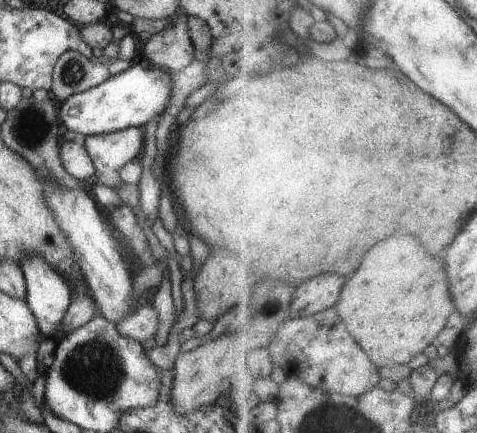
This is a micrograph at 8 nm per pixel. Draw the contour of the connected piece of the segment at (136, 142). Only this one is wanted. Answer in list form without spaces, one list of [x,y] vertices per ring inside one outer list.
[[[130,127],[118,132],[92,135],[81,139],[88,156],[94,163],[95,175],[98,177],[95,185],[103,184],[115,190],[118,185],[124,183],[118,174],[118,169],[122,168],[127,162],[138,158],[143,152],[145,145],[144,134],[145,128],[143,127]]]

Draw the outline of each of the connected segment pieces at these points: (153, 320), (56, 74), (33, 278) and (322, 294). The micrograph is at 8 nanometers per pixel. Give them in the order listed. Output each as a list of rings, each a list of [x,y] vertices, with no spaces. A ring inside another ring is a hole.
[[[140,303],[135,313],[122,320],[117,325],[118,332],[140,342],[148,342],[155,338],[159,330],[159,314],[154,306]]]
[[[66,51],[56,61],[49,92],[61,103],[73,94],[81,93],[104,82],[110,75],[107,65],[92,62],[79,52]]]
[[[25,255],[20,266],[27,286],[24,299],[38,325],[39,331],[46,339],[54,339],[62,334],[61,327],[65,324],[67,308],[70,306],[71,290],[67,282],[40,255]]]
[[[322,274],[314,280],[302,284],[296,292],[292,314],[296,316],[312,316],[336,306],[342,298],[342,290],[346,286],[346,278],[340,274]]]

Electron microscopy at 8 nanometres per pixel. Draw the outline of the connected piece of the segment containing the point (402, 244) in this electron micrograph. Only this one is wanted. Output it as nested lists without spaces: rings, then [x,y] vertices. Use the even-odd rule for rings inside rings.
[[[394,236],[376,244],[364,260],[362,268],[358,270],[358,274],[352,278],[352,282],[348,282],[340,306],[340,312],[346,318],[351,333],[356,334],[360,346],[367,350],[379,367],[407,365],[416,356],[426,352],[432,344],[436,344],[436,337],[446,328],[448,318],[456,309],[457,304],[452,296],[446,264],[434,258],[414,236]],[[350,306],[356,310],[354,318],[348,318]]]

